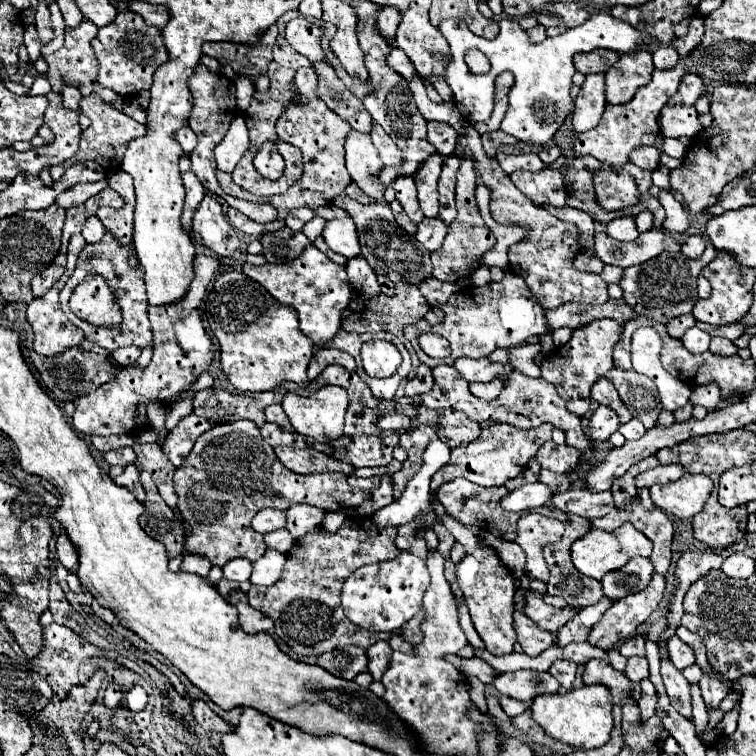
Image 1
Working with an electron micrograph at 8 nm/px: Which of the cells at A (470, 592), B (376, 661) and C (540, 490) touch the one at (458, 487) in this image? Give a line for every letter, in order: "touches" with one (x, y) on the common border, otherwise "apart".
A: touches (461, 523)
B: apart
C: touches (509, 511)

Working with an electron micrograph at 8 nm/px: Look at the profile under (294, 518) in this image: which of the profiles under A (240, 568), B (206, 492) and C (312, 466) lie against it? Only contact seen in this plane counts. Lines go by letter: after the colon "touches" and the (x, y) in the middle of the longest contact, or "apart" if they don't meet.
A: apart
B: touches (306, 503)
C: apart

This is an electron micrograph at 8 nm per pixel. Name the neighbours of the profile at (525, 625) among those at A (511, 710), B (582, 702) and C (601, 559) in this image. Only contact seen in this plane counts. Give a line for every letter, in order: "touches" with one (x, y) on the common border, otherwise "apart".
A: apart
B: apart
C: apart

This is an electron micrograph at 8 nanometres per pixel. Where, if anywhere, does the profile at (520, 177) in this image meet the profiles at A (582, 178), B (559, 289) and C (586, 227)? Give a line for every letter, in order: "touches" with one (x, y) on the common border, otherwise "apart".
A: touches (567, 187)
B: touches (522, 192)
C: touches (554, 206)

